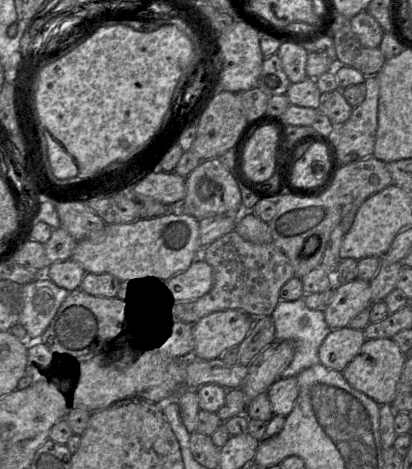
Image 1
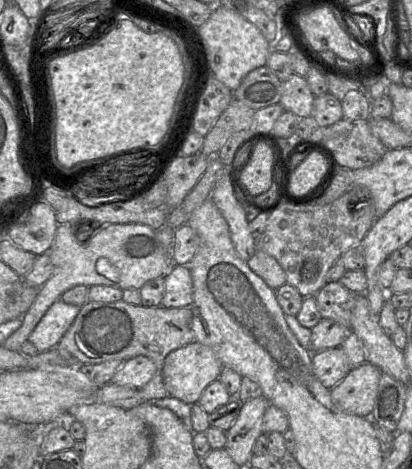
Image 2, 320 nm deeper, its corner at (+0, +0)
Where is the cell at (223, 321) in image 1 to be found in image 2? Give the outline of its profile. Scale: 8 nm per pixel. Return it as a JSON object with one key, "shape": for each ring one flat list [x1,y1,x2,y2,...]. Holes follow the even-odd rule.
{"shape":[[197,341,170,352,165,358,162,372,168,395,190,405,198,404,208,385,219,379,223,367,216,353,209,346]]}

